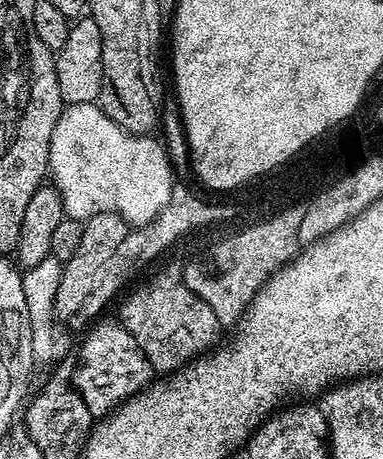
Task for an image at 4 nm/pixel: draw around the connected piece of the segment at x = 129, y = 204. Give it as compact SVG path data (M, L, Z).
M96 103L71 104L61 109L59 122L51 134L49 171L52 187L61 195L65 216L71 220L90 220L100 212L114 212L130 226L144 226L163 210L175 185L173 165L165 163L169 153L160 139L152 140L149 134L134 134L123 130Z

